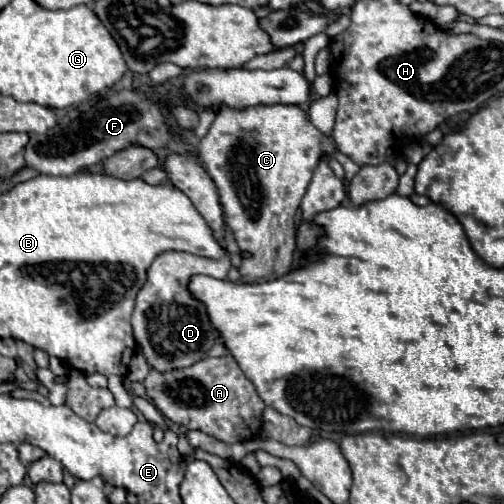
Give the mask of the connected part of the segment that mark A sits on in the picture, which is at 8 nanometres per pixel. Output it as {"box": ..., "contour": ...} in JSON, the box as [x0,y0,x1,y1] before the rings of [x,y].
{"box":[143,355,265,441],"contour":[[[231,355],[205,357],[205,361],[199,361],[189,369],[177,369],[177,373],[153,373],[151,369],[143,385],[147,389],[147,397],[167,419],[185,425],[187,429],[203,431],[217,441],[249,441],[261,427],[265,403]]]}

